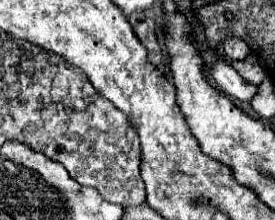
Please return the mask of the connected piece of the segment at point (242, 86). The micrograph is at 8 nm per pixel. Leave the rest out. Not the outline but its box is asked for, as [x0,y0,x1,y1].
[209,57,257,101]

